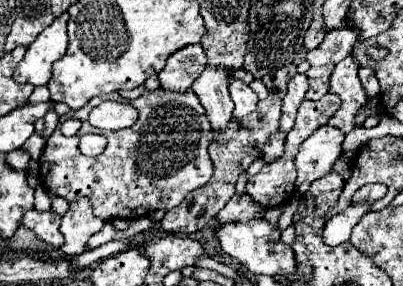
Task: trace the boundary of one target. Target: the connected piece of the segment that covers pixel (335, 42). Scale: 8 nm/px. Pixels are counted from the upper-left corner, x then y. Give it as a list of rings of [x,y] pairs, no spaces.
[[[340,27],[334,29],[326,35],[324,43],[320,43],[320,47],[308,51],[308,83],[310,89],[306,93],[306,99],[310,101],[318,101],[328,93],[328,81],[330,75],[336,67],[336,63],[340,63],[346,55],[352,53],[352,45],[356,41],[356,31],[350,27]]]

